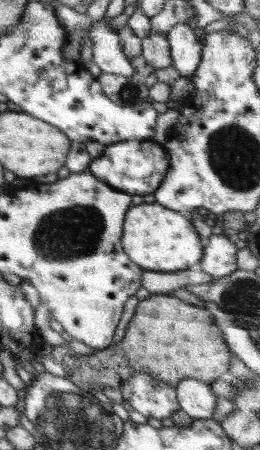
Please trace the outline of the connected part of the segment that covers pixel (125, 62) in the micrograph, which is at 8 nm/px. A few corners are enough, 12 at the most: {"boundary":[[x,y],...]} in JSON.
{"boundary":[[102,20],[90,30],[102,73],[137,75],[122,39]]}

